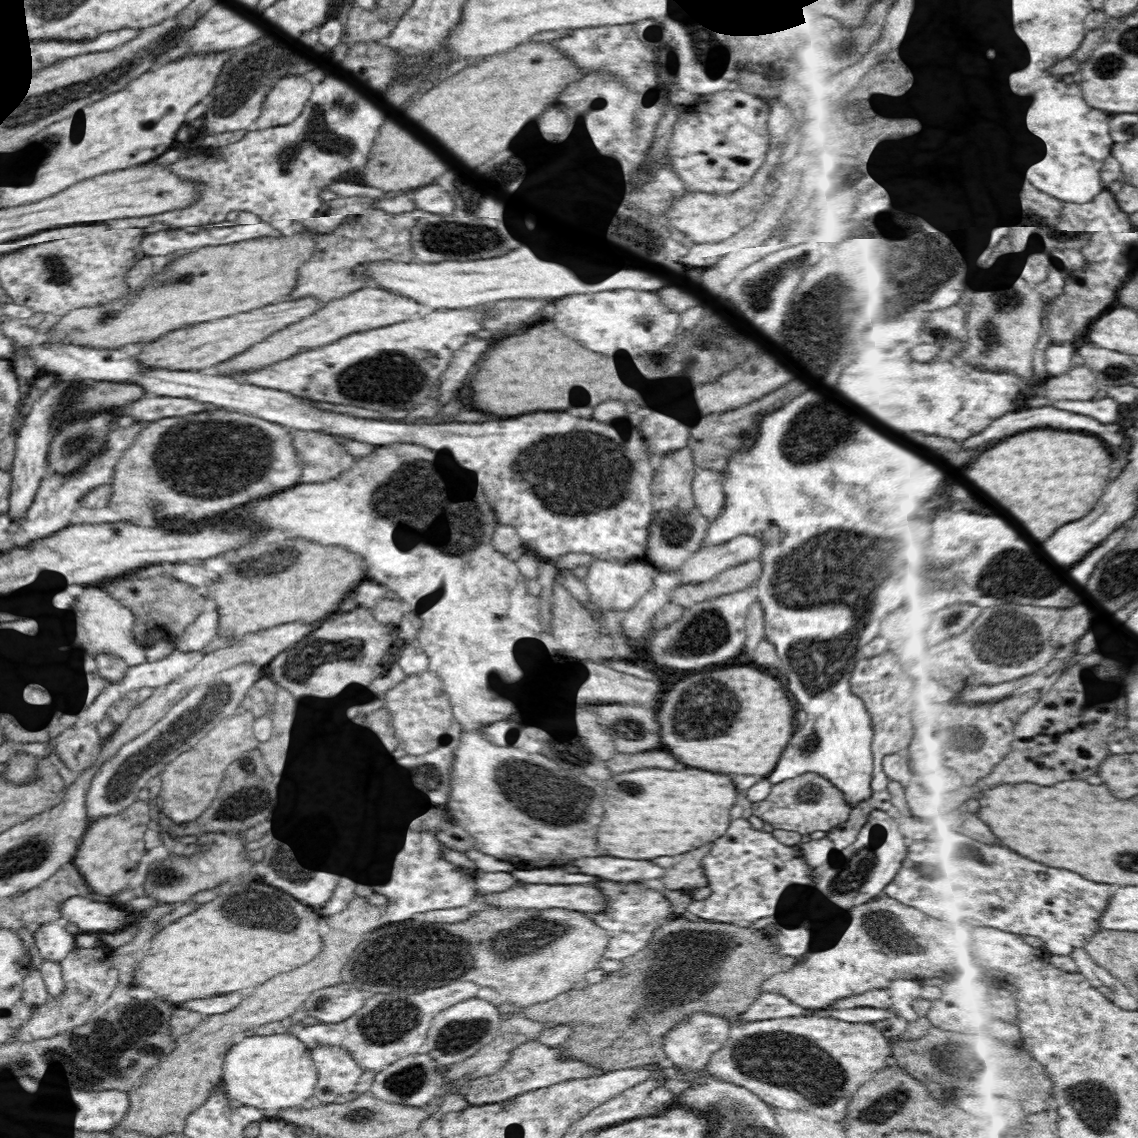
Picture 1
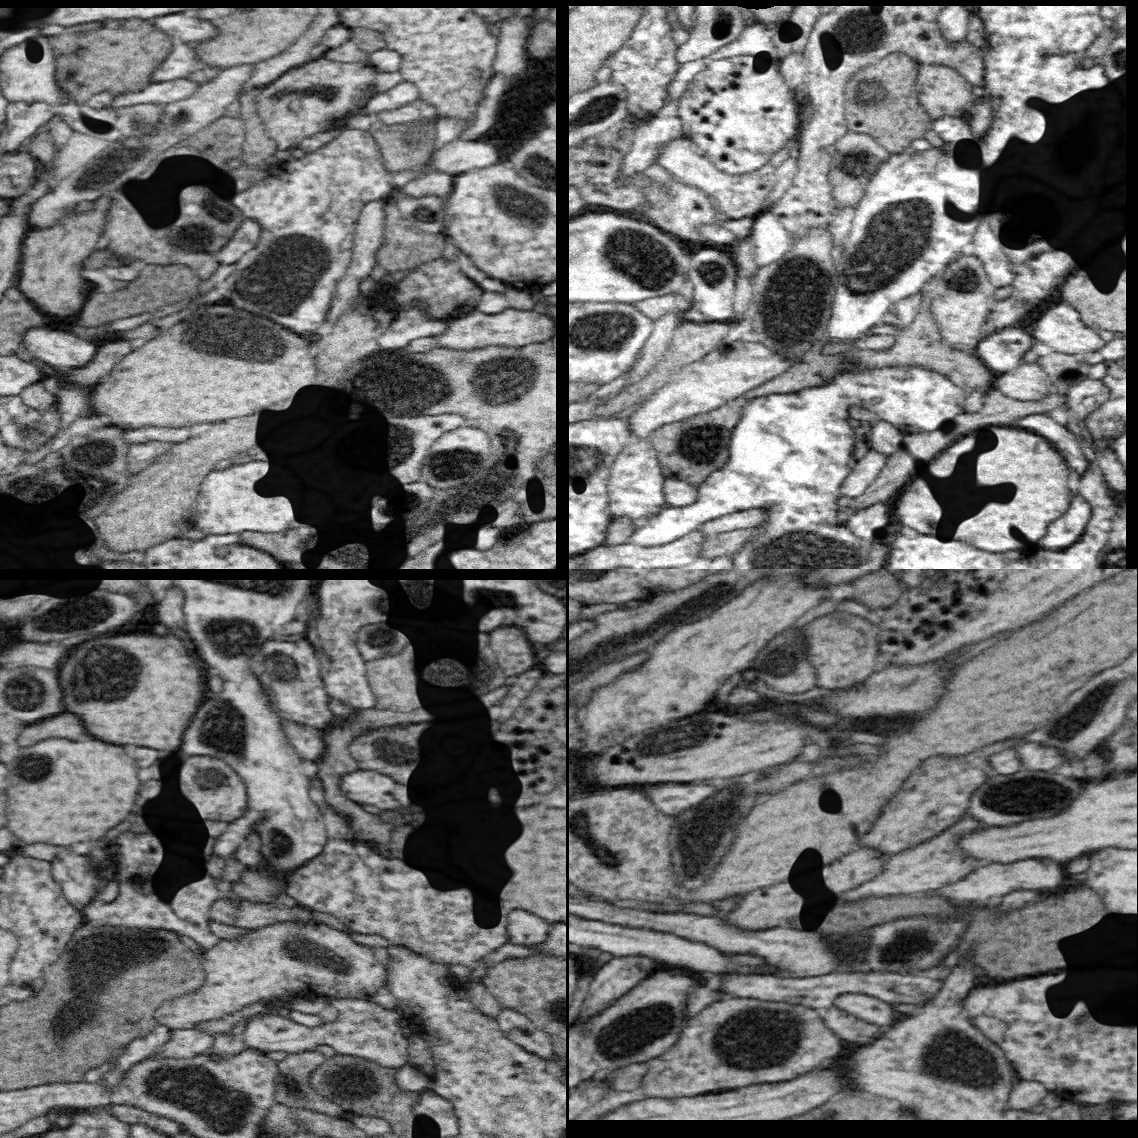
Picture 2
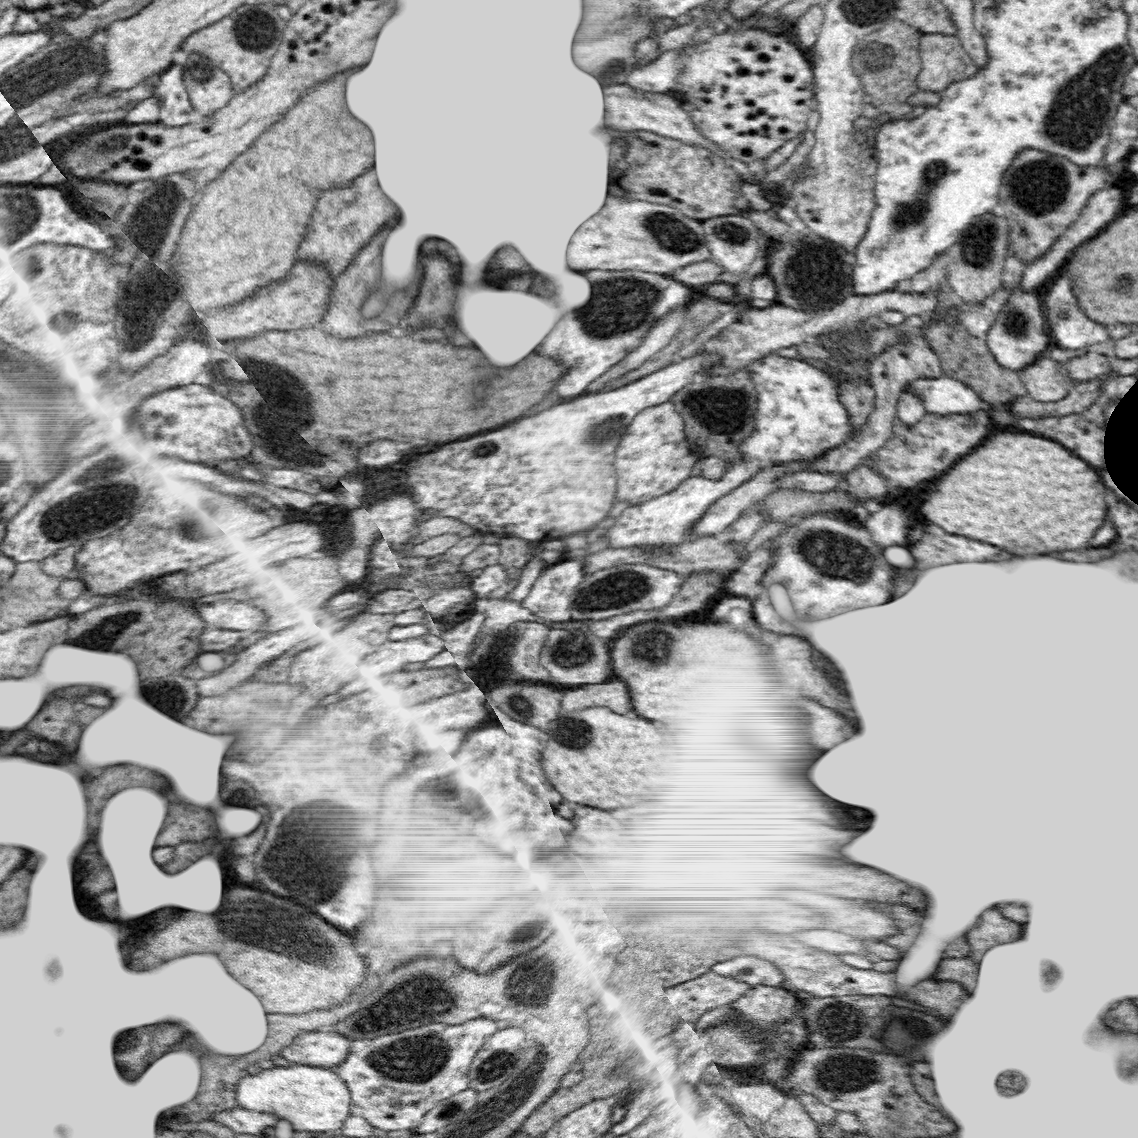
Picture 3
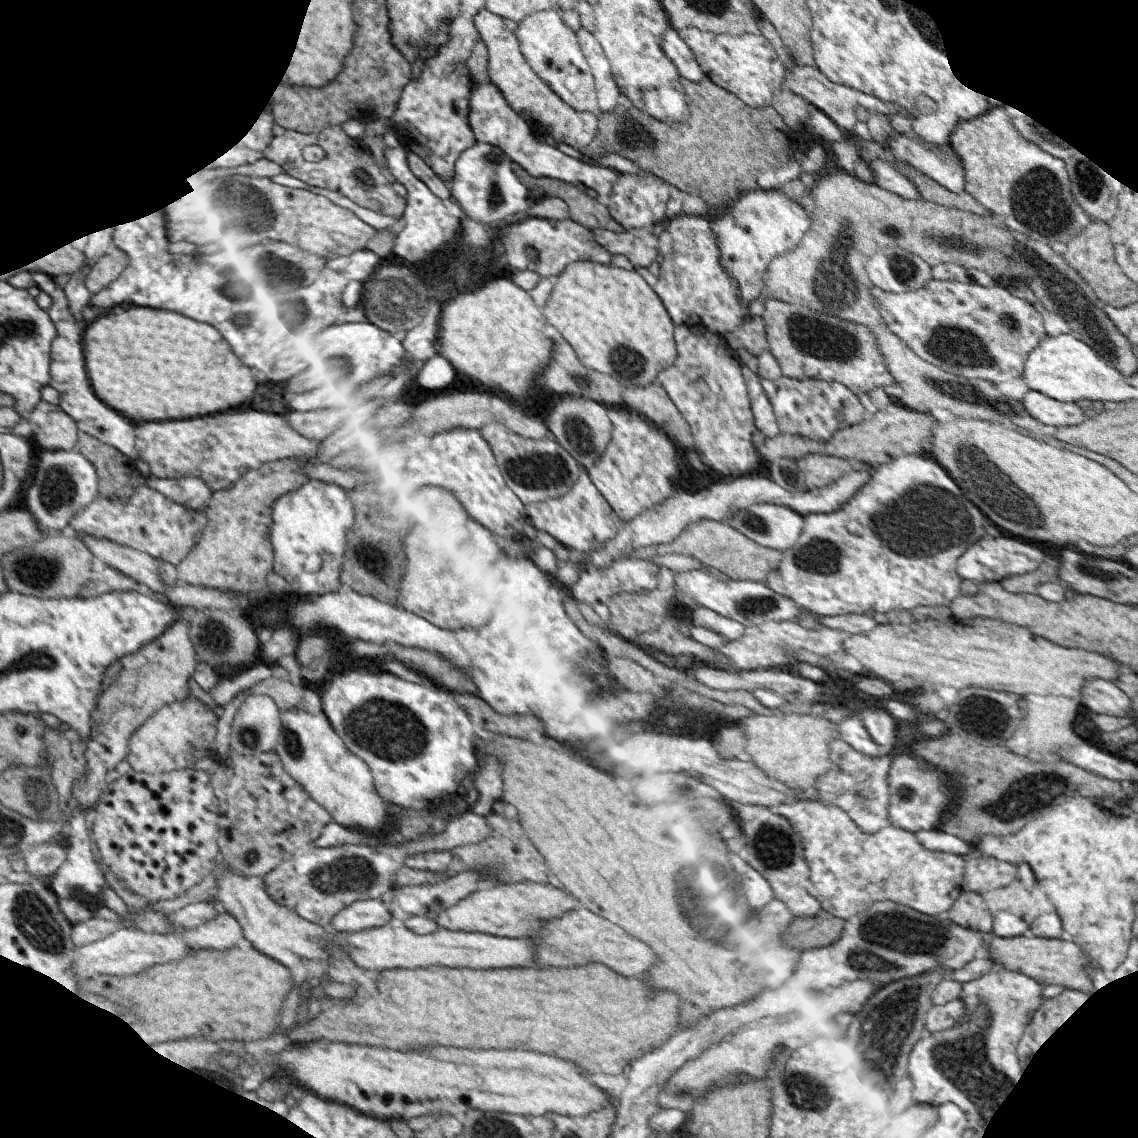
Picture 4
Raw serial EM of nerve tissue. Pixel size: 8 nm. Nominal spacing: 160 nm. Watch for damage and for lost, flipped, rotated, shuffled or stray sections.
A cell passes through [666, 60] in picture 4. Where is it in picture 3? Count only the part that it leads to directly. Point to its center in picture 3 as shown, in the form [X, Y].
[812, 971]

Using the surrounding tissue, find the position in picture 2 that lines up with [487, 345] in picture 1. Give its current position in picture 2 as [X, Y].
[1015, 908]

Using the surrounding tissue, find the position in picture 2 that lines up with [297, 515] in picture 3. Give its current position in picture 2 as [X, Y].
[854, 1039]

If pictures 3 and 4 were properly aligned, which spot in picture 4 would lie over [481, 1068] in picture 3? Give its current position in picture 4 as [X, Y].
[926, 284]

